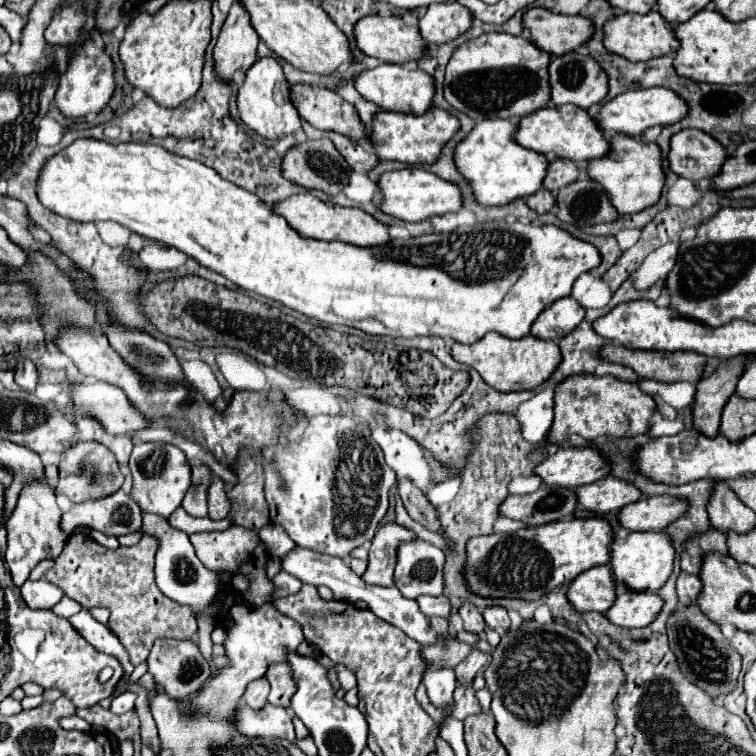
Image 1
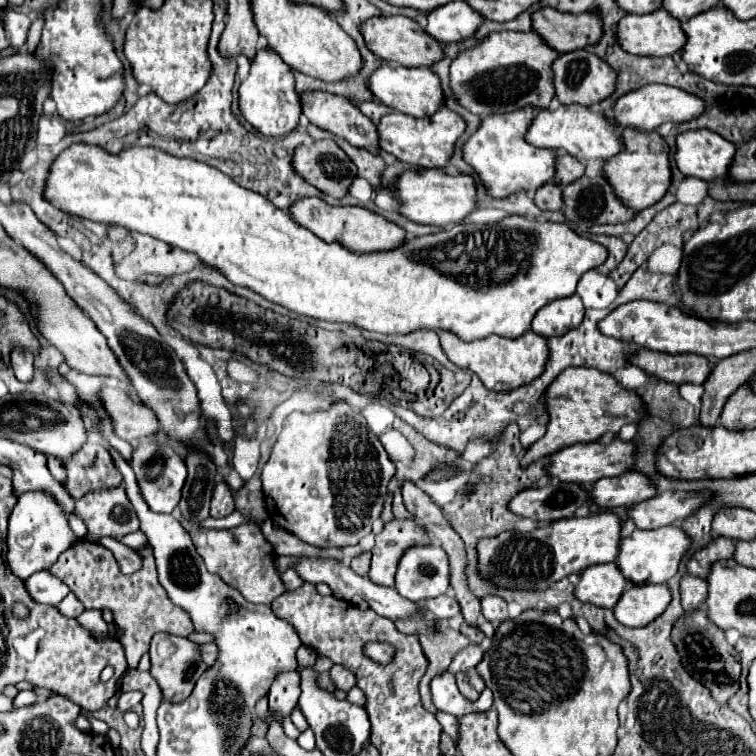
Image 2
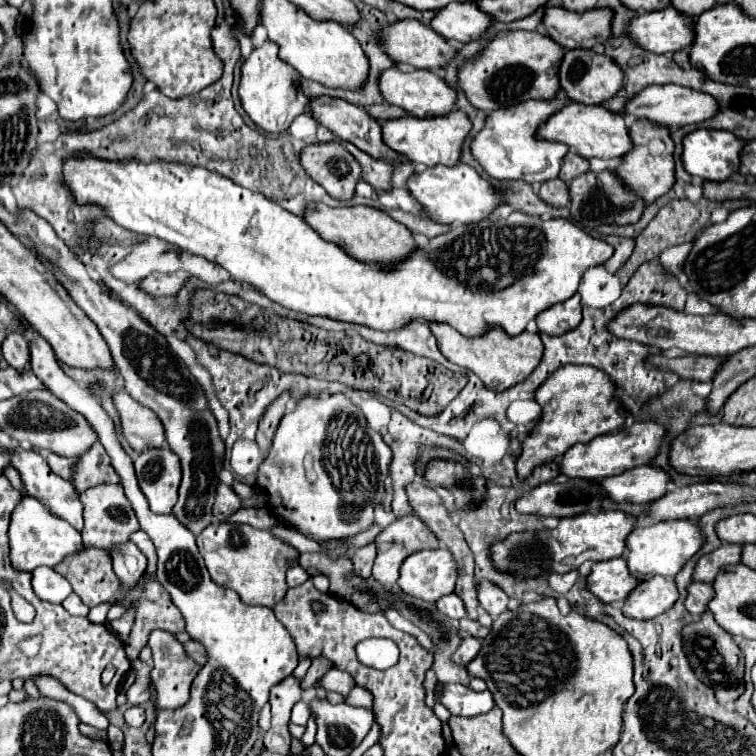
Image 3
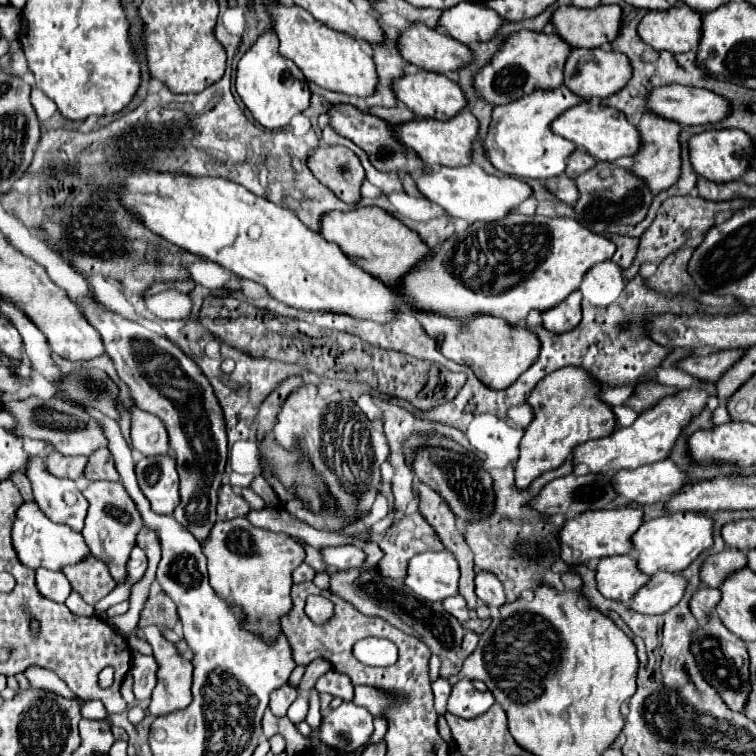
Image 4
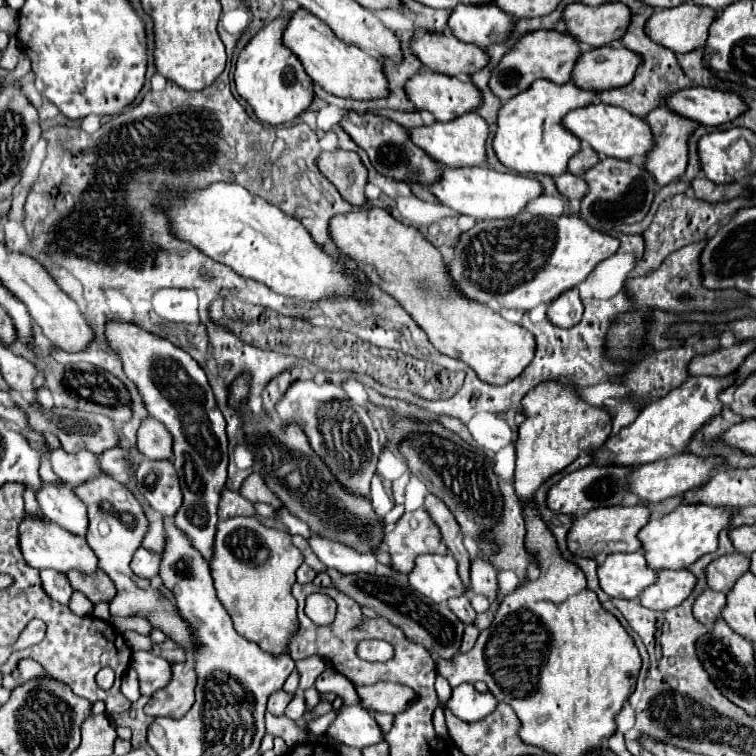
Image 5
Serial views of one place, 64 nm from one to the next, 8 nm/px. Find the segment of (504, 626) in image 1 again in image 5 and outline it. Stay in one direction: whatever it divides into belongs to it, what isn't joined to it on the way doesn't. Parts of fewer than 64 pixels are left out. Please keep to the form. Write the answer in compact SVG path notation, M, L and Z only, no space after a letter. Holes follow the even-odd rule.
M472 558L472 570L470 570L470 586L474 594L482 594L486 596L490 602L498 598L498 578L496 578L496 570L480 560L480 558Z

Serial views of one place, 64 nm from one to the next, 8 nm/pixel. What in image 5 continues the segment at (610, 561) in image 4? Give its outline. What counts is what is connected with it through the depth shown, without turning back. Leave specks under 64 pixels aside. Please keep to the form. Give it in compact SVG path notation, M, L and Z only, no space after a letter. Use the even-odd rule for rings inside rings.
M642 552L610 554L604 564L598 566L598 578L600 588L608 596L634 600L648 584L656 582L656 572L648 568Z

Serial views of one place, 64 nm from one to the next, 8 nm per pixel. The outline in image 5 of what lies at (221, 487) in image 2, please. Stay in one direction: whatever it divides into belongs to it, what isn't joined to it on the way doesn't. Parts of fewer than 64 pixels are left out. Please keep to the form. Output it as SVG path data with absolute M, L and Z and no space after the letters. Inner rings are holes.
M224 488L222 496L220 496L220 504L218 504L218 516L220 516L220 520L226 520L226 518L234 518L234 516L254 516L256 518L258 514L250 500L246 500L238 492Z

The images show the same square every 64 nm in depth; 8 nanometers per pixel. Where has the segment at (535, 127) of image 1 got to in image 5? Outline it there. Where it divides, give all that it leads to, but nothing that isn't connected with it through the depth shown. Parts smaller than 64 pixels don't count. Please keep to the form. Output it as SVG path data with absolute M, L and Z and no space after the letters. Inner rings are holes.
M602 102L568 112L564 116L562 124L576 138L590 144L592 150L596 150L598 156L602 156L602 158L608 156L608 158L626 160L626 158L632 158L632 156L644 156L644 152L648 152L654 144L652 132L642 118L636 118L630 112L624 112L624 108L608 106L608 104L602 104Z

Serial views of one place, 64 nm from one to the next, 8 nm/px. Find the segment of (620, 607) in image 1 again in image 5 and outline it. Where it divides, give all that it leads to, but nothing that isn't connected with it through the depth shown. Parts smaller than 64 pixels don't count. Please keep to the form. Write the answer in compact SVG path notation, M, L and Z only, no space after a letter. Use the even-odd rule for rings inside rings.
M688 570L660 572L656 582L640 594L640 604L644 608L664 612L668 608L682 604L690 596L694 584L696 584L696 578Z

